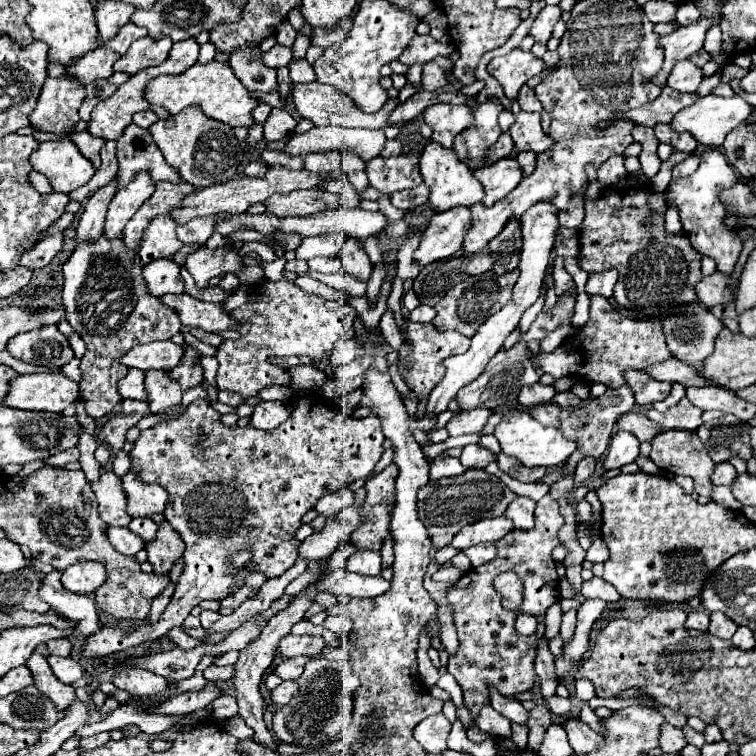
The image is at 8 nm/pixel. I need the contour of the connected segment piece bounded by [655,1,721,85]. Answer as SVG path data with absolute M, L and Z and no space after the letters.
M697 1L697 7L701 11L701 19L697 19L693 25L687 27L679 27L677 31L665 35L659 39L663 51L665 51L665 63L661 67L661 73L655 77L655 83L665 85L667 75L671 73L673 65L681 59L691 57L693 53L697 53L699 49L703 49L703 41L705 41L705 33L709 31L709 27L717 25L721 15L717 13L709 13L705 9L701 9L701 3Z

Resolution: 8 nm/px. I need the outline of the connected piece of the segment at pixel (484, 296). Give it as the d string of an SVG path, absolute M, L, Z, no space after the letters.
M513 269L503 275L497 275L495 271L487 271L485 275L477 275L473 279L465 279L457 283L457 287L453 287L453 291L447 291L445 297L435 305L437 315L433 319L433 325L437 329L457 329L459 333L471 337L489 315L497 313L505 303L509 303L517 279L519 279L519 269Z

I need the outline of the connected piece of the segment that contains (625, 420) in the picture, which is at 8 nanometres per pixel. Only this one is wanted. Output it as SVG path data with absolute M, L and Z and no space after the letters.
M643 413L621 415L621 419L617 421L617 427L631 431L639 441L651 441L653 437L657 437L661 433L661 429L651 419L647 419Z

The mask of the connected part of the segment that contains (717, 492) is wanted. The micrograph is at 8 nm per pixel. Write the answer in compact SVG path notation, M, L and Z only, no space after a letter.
M713 487L711 499L717 501L721 507L729 507L729 509L735 509L735 511L739 511L739 509L743 507L743 505L737 503L737 499L733 497L731 487Z

